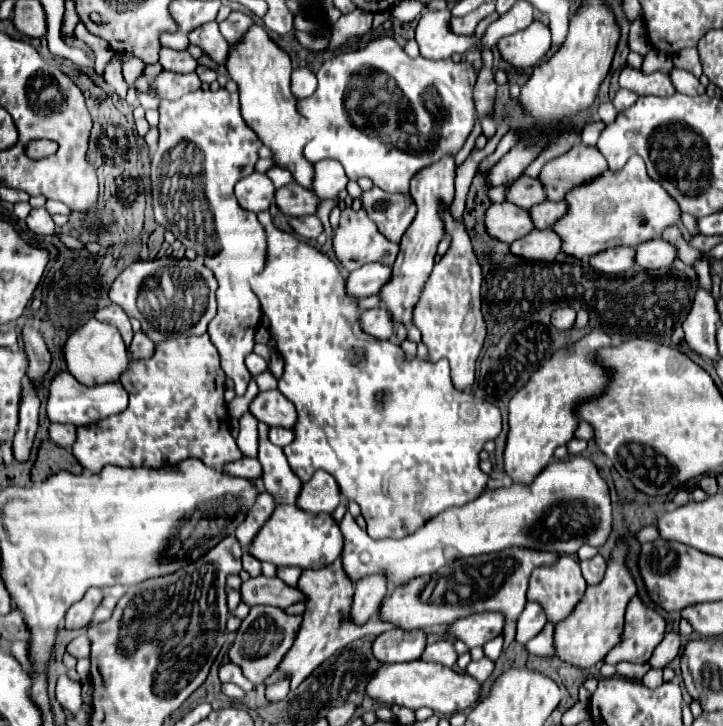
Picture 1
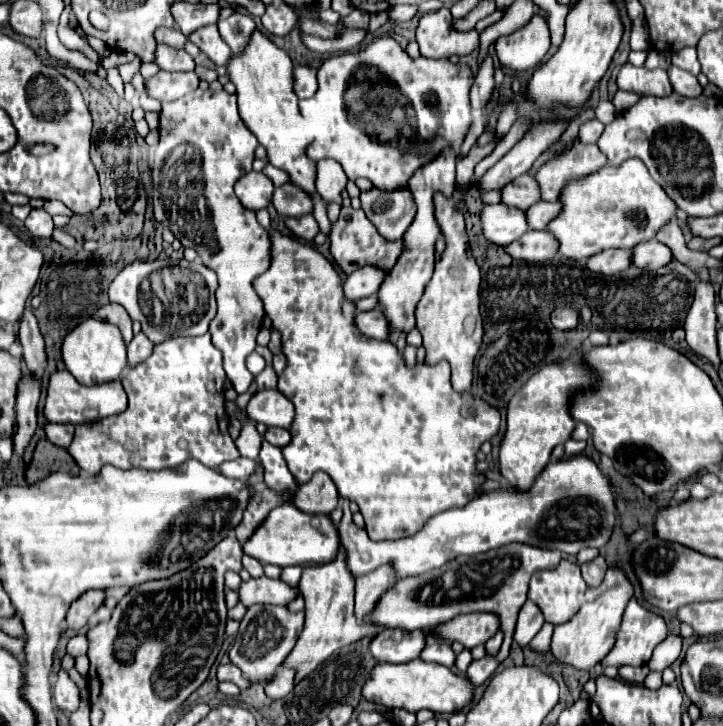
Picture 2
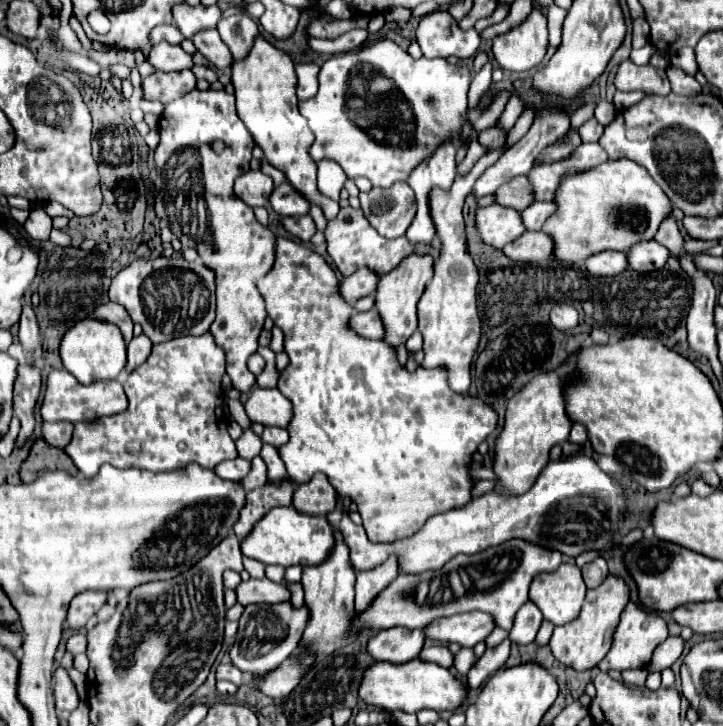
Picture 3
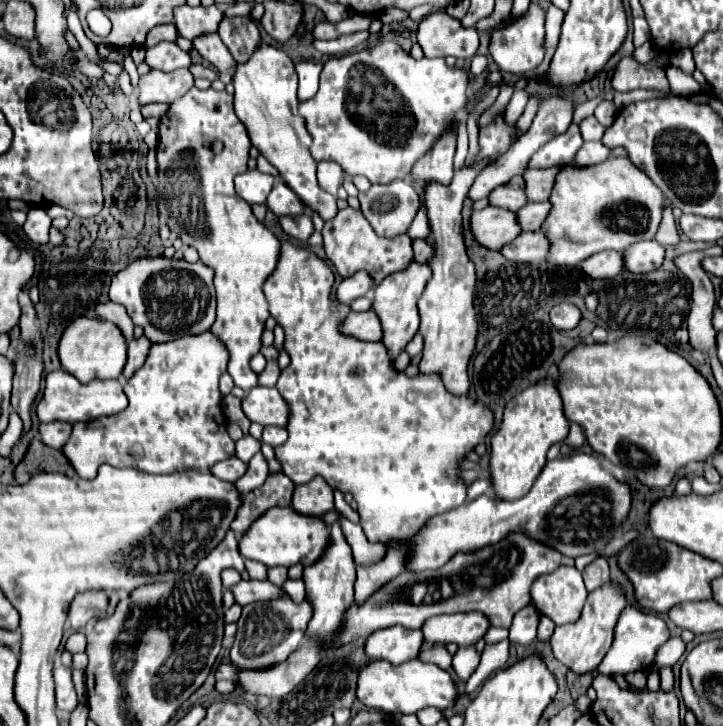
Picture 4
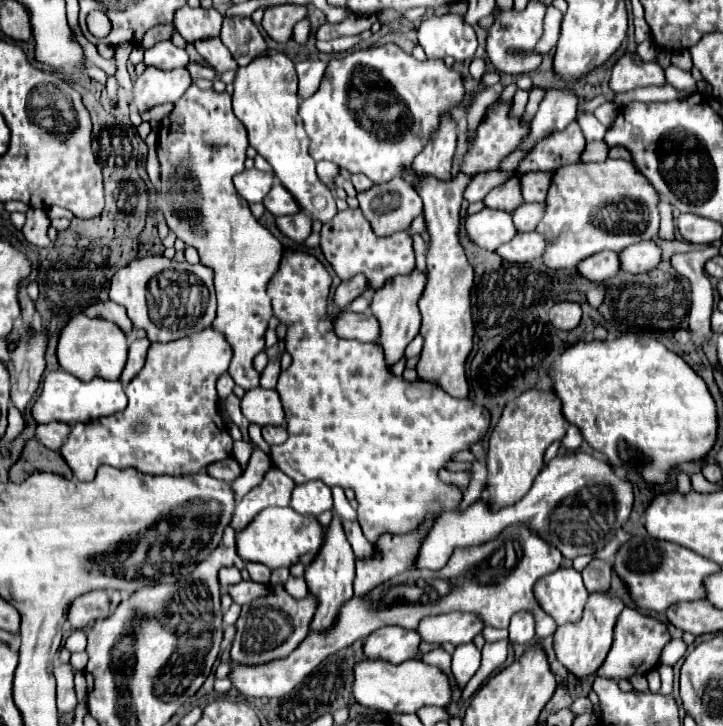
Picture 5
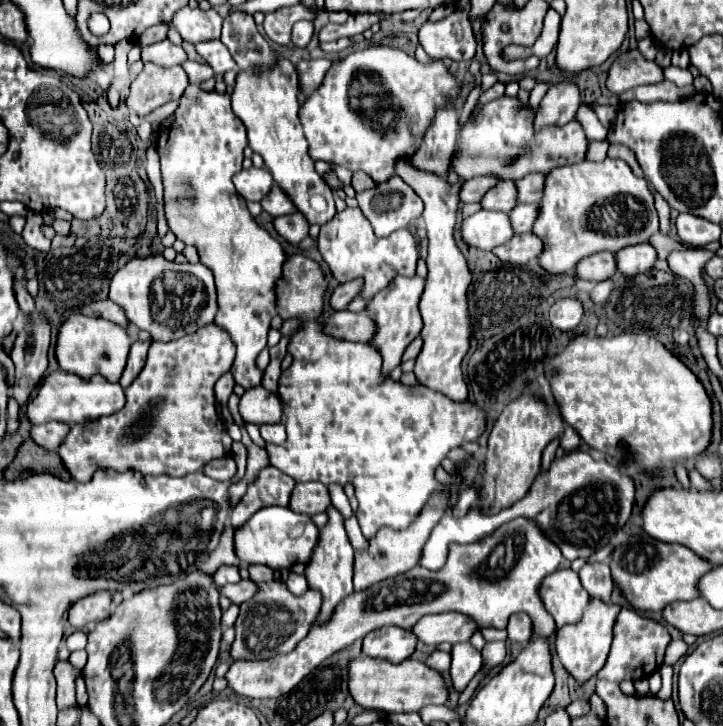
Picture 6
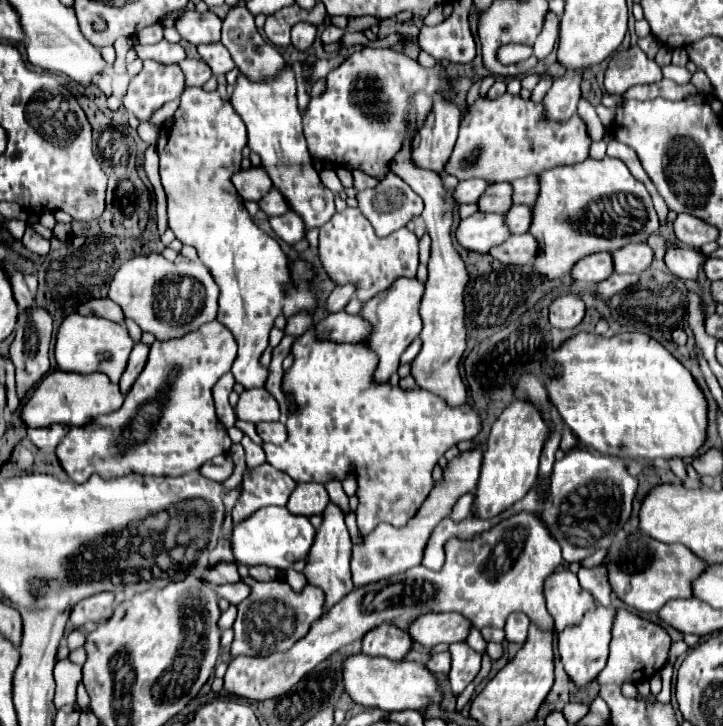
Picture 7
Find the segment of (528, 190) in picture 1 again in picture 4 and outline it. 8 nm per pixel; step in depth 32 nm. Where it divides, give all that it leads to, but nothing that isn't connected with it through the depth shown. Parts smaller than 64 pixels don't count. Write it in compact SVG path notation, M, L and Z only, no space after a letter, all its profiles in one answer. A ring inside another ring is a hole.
M514 176L508 184L502 184L496 190L492 190L488 194L488 202L490 202L490 206L496 206L496 208L506 208L506 210L512 210L512 212L520 210L526 204L524 178Z

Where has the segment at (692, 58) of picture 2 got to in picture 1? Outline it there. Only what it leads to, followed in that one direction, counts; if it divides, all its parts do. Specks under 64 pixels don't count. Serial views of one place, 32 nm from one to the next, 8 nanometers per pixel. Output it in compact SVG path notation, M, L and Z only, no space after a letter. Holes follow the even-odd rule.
M684 48L678 54L674 54L674 66L676 68L684 68L684 70L692 72L694 76L700 76L702 74L702 66L700 66L696 48Z

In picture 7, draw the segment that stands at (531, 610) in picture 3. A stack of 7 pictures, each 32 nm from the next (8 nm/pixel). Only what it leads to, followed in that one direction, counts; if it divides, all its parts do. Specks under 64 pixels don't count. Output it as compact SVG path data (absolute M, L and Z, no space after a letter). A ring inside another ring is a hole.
M524 612L510 614L506 620L506 626L504 626L506 640L516 642L516 644L524 644L526 634L528 634L528 624L530 624L530 618Z

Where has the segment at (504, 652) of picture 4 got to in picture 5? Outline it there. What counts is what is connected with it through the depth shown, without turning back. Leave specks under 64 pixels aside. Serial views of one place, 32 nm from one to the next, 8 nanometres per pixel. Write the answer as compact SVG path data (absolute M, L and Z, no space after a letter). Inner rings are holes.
M500 640L500 642L492 642L492 644L486 642L484 644L484 648L482 648L482 666L478 668L478 672L472 676L472 680L462 690L462 700L468 700L496 668L503 666L506 654L508 654L508 640Z

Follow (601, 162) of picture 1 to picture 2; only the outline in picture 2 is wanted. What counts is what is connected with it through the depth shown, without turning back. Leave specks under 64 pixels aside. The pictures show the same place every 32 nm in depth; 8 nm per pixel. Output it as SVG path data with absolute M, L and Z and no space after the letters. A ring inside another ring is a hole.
M576 144L568 154L554 158L540 166L532 178L536 180L540 188L542 200L556 202L560 196L560 186L564 186L568 180L576 176L584 176L588 172L596 172L606 164L604 152L598 148L598 144Z

